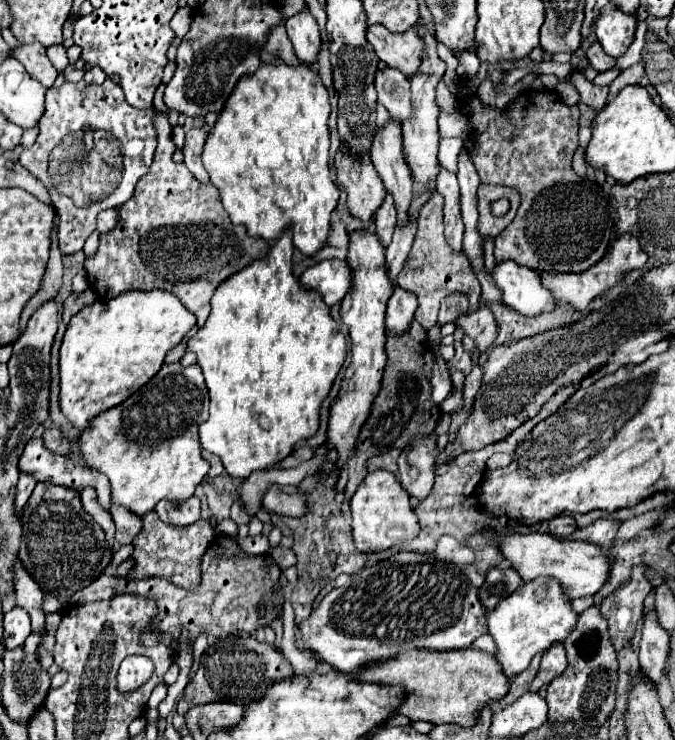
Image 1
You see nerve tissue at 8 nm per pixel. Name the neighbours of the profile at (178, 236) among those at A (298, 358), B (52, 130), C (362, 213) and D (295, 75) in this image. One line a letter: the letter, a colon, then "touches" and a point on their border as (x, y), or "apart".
A: touches (226, 278)
B: touches (150, 162)
C: apart
D: touches (231, 219)

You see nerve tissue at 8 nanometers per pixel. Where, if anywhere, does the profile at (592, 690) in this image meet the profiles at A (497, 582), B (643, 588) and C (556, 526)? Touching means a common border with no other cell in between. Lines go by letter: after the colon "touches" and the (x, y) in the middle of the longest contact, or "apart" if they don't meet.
A: apart
B: touches (606, 629)
C: apart

